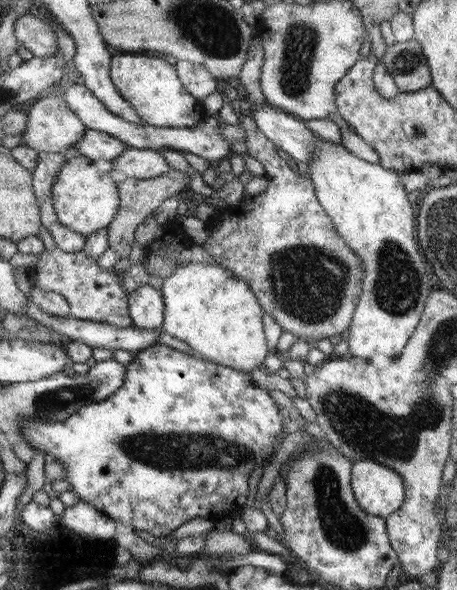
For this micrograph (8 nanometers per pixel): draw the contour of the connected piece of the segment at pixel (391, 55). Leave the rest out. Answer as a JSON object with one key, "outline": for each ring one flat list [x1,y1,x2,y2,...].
{"outline":[[414,38,396,42,389,46,380,63,392,74,400,93,410,93,430,86,430,71,426,65,427,56]]}

